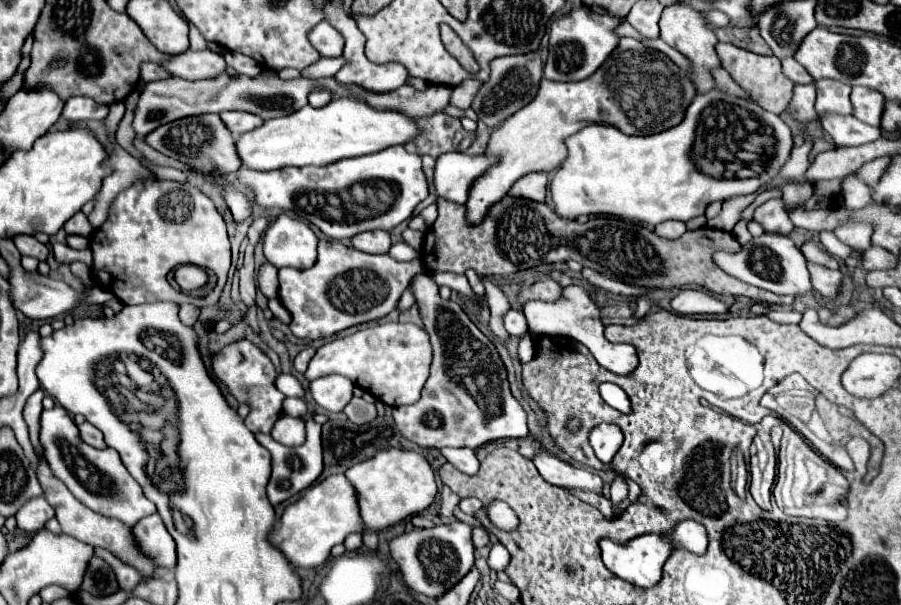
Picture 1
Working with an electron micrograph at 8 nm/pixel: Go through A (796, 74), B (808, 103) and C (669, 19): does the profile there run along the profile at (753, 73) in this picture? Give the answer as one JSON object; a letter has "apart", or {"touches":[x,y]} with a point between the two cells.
{"A":{"touches":[784,73]},"B":{"touches":[789,100]},"C":{"touches":[717,54]}}

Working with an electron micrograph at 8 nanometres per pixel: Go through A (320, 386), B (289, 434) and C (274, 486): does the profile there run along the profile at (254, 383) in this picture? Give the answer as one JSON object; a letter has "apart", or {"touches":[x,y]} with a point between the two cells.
{"A":"apart","B":{"touches":[275,422]},"C":{"touches":[263,433]}}

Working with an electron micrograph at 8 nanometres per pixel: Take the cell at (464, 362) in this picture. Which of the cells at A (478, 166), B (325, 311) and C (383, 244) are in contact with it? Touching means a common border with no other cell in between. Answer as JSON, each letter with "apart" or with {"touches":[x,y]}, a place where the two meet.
{"A":"apart","B":{"touches":[416,275]},"C":"apart"}

